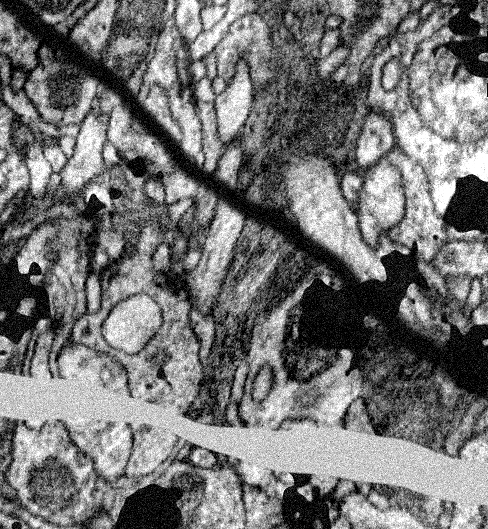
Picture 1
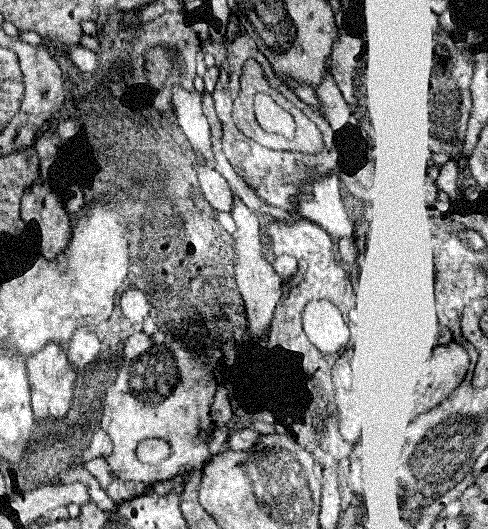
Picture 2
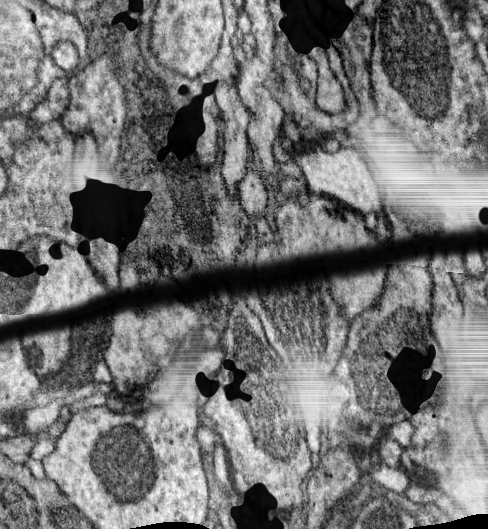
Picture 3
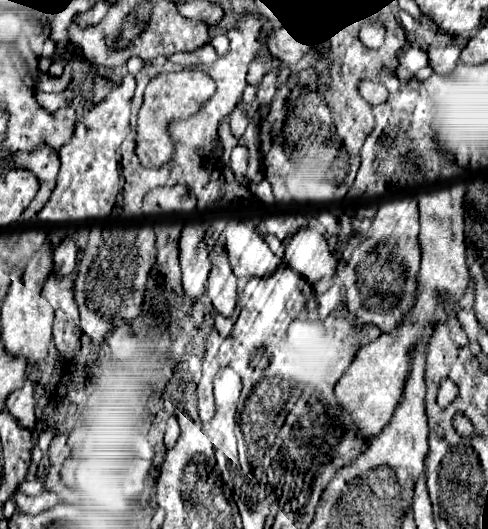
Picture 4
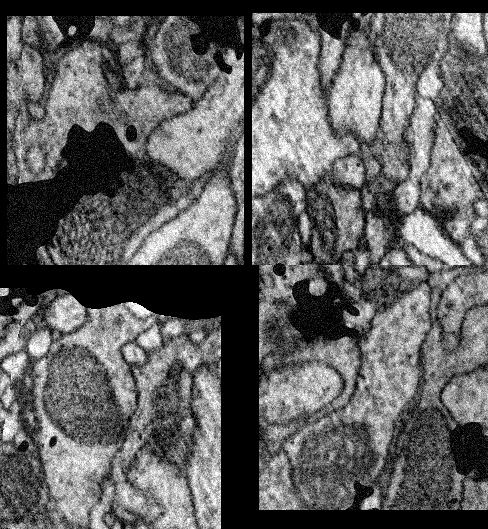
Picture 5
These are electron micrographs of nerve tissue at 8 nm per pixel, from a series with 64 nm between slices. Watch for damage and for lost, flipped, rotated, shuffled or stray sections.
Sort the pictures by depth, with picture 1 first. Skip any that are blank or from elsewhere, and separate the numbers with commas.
1, 2, 3, 4, 5

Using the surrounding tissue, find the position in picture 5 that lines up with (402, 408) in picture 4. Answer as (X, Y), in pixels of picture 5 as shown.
(211, 172)

